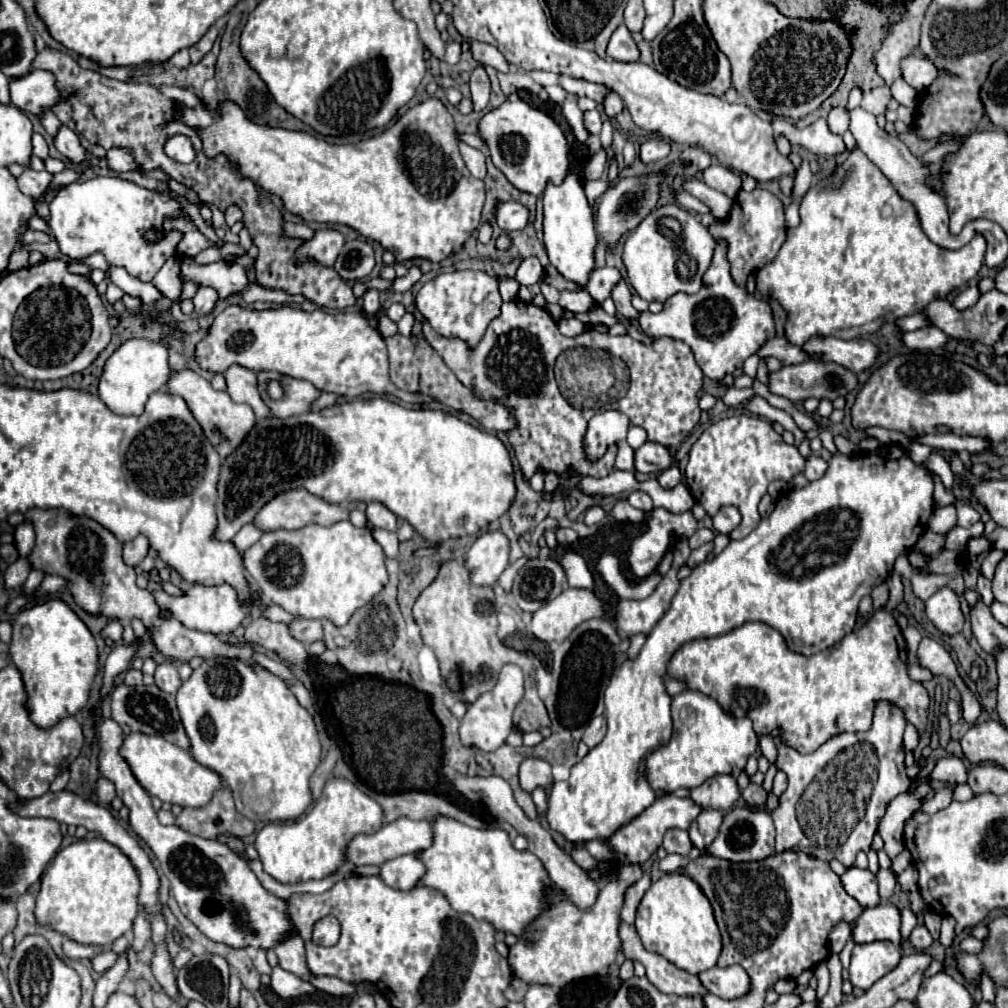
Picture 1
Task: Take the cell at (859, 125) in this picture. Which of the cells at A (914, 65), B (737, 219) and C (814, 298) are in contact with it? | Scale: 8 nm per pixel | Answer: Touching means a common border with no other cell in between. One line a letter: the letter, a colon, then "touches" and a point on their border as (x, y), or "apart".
A: apart
B: apart
C: touches (905, 200)

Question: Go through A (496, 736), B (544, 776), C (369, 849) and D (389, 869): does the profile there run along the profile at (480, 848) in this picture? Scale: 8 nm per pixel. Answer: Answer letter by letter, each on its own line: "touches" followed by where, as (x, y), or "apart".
A: apart
B: apart
C: touches (433, 837)
D: touches (424, 865)

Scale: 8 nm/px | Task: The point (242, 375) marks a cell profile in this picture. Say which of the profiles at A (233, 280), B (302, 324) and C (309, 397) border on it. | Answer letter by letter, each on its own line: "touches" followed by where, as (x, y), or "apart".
A: apart
B: touches (241, 366)
C: touches (260, 394)

